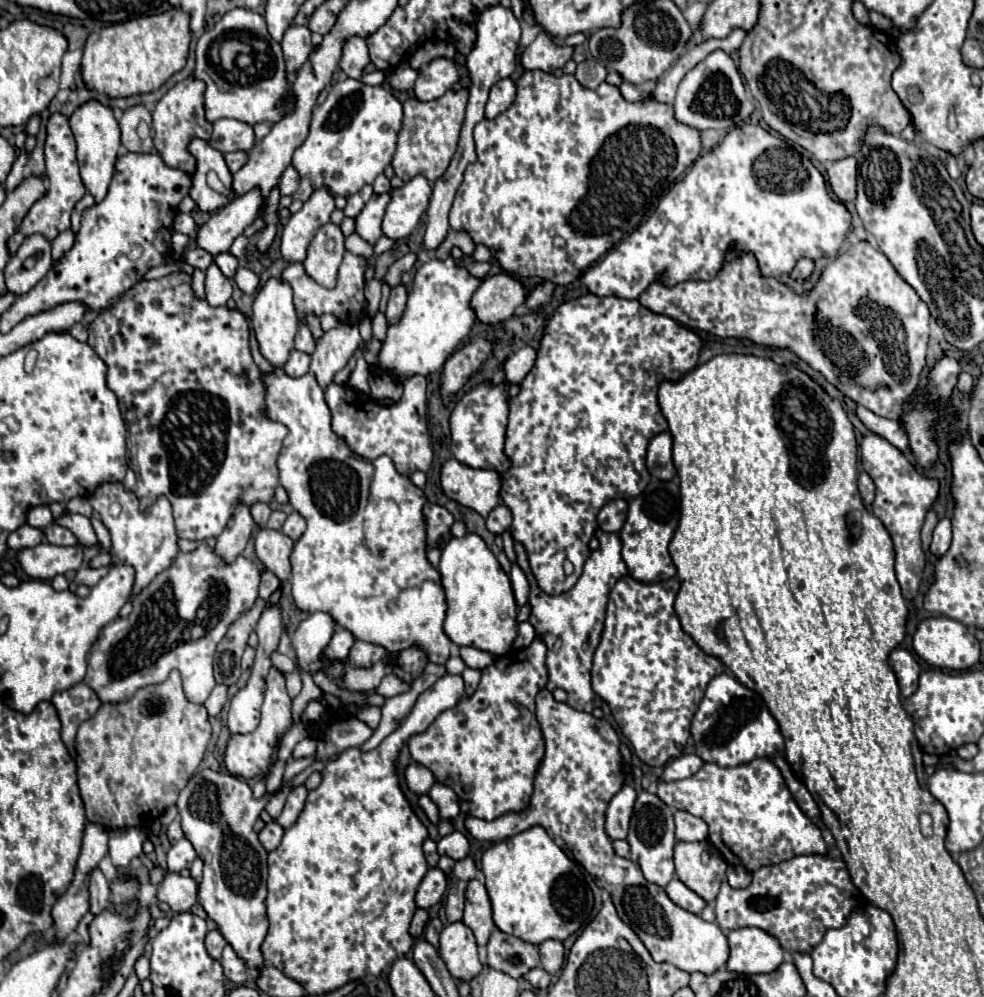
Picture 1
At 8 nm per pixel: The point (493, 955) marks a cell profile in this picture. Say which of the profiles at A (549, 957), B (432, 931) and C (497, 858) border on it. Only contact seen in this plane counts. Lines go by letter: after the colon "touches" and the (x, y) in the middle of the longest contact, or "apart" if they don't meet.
A: touches (539, 955)
B: apart
C: touches (516, 937)

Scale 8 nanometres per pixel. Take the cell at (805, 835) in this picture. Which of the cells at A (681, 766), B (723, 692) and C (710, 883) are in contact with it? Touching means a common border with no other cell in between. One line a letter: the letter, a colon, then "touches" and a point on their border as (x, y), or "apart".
A: touches (682, 778)
B: touches (739, 763)
C: touches (711, 846)

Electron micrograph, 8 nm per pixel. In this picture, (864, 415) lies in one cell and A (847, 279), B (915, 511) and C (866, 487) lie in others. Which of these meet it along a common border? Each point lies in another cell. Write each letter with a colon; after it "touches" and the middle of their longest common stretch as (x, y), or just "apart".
A: touches (876, 413)
B: touches (889, 442)
C: apart

